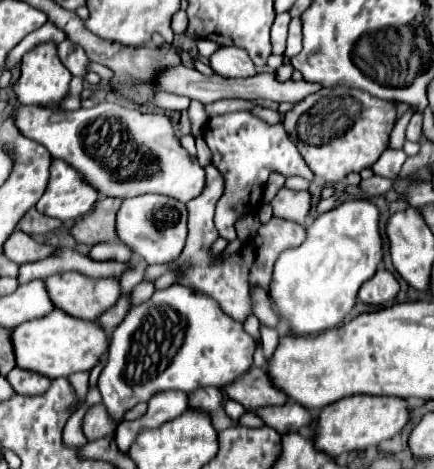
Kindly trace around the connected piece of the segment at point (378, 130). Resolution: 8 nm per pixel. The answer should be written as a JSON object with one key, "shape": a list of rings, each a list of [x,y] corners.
{"shape":[[[323,88],[303,98],[285,114],[283,126],[313,174],[327,184],[337,184],[351,172],[371,168],[389,146],[389,134],[397,122],[395,102],[379,100],[355,88]]]}

